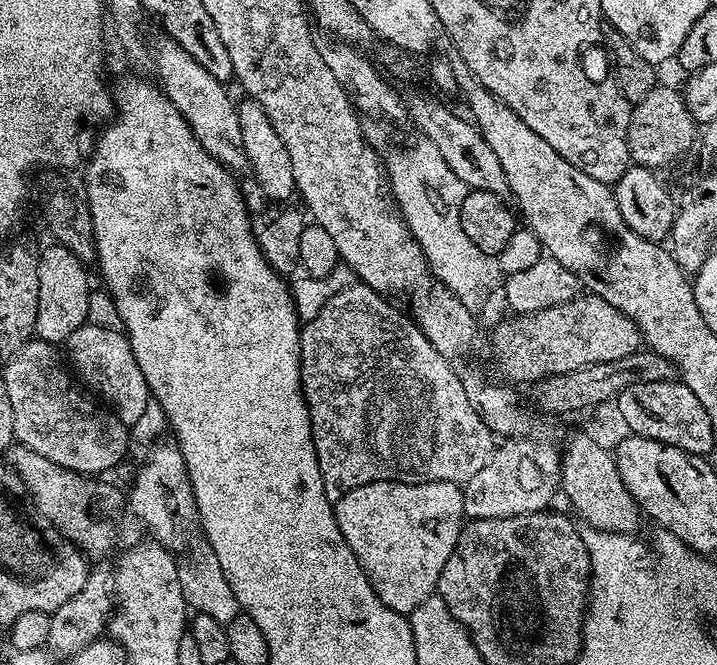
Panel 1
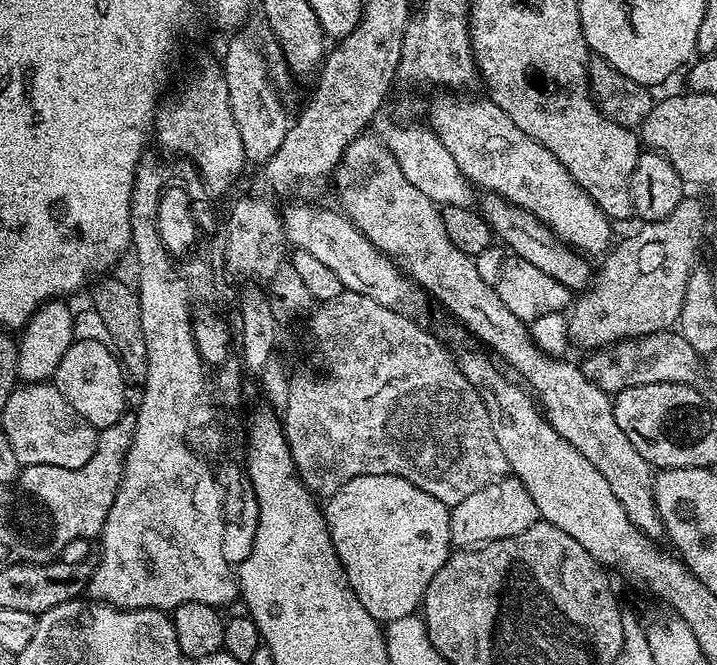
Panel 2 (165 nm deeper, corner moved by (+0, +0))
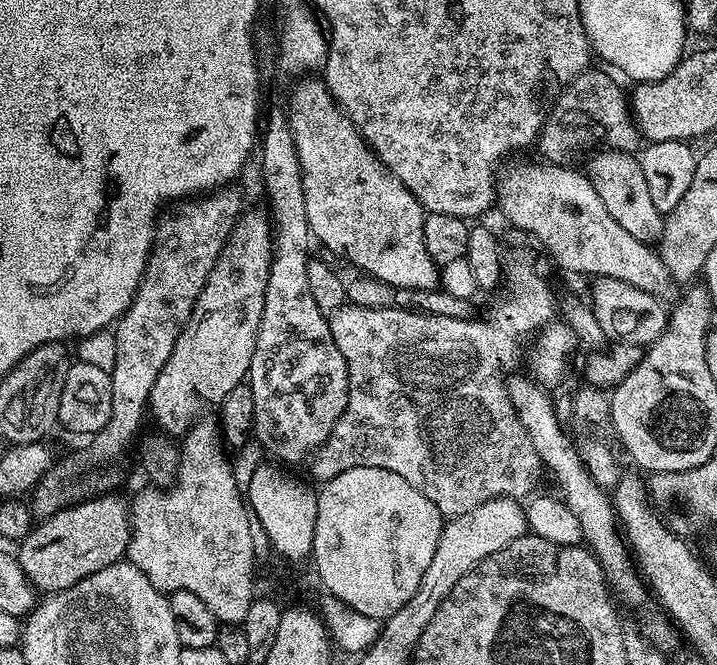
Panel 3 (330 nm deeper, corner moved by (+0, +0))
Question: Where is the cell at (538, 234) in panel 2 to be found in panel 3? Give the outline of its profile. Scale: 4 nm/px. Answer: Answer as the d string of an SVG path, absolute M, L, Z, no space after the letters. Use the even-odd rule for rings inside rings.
M601 276L593 279L592 300L590 299L594 318L612 344L638 344L651 346L664 332L668 331L669 309L664 309L665 301L646 290L638 290L638 286L630 286L630 282L618 282L618 278Z

